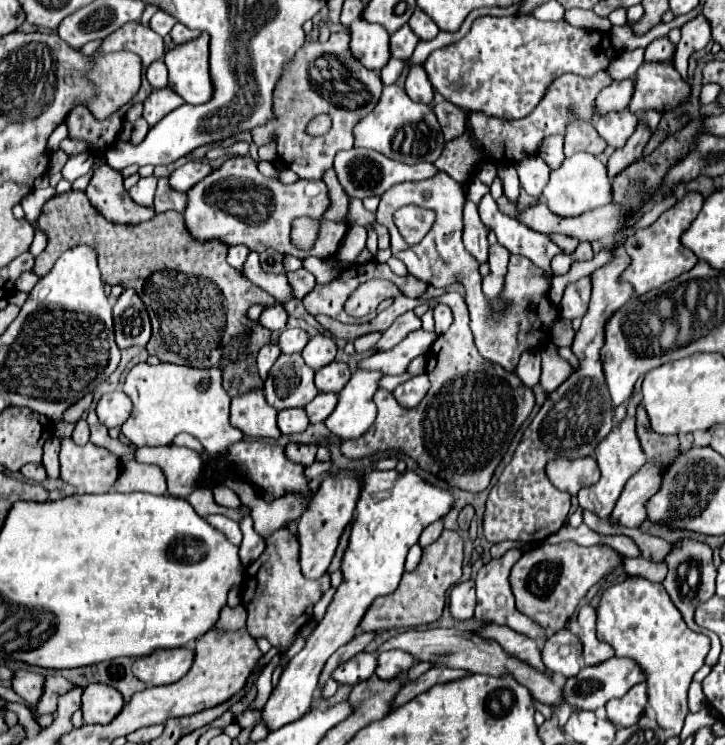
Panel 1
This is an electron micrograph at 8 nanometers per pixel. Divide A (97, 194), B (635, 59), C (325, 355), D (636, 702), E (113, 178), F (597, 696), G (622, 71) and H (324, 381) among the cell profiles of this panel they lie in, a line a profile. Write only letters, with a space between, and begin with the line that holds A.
A E
B G
C
D
F
H

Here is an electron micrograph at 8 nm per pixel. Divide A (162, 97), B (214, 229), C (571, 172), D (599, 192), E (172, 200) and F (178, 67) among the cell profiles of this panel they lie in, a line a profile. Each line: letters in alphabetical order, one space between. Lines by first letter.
A
B
C D
E
F

